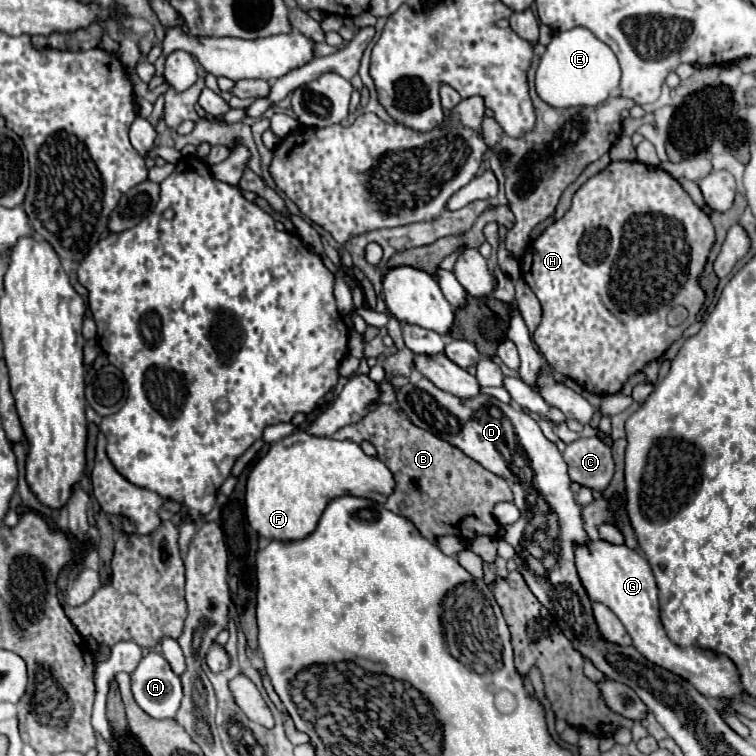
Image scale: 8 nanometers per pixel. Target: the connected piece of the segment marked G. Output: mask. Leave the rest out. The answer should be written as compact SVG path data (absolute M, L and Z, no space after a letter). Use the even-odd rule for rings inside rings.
M589 540L585 544L575 544L575 564L579 580L587 590L591 602L605 604L621 620L633 640L633 646L649 662L689 680L703 696L711 700L721 696L733 698L737 692L741 692L737 670L729 658L697 648L679 648L667 638L665 628L659 620L657 584L643 554L631 550L625 544L617 546L609 544L607 540Z

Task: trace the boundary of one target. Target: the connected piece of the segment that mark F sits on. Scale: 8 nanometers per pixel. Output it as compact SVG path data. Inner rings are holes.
M299 430L275 444L257 460L245 492L245 512L251 528L265 540L303 540L317 528L321 512L337 496L357 496L383 504L395 488L389 468L367 456L359 444L309 436Z

